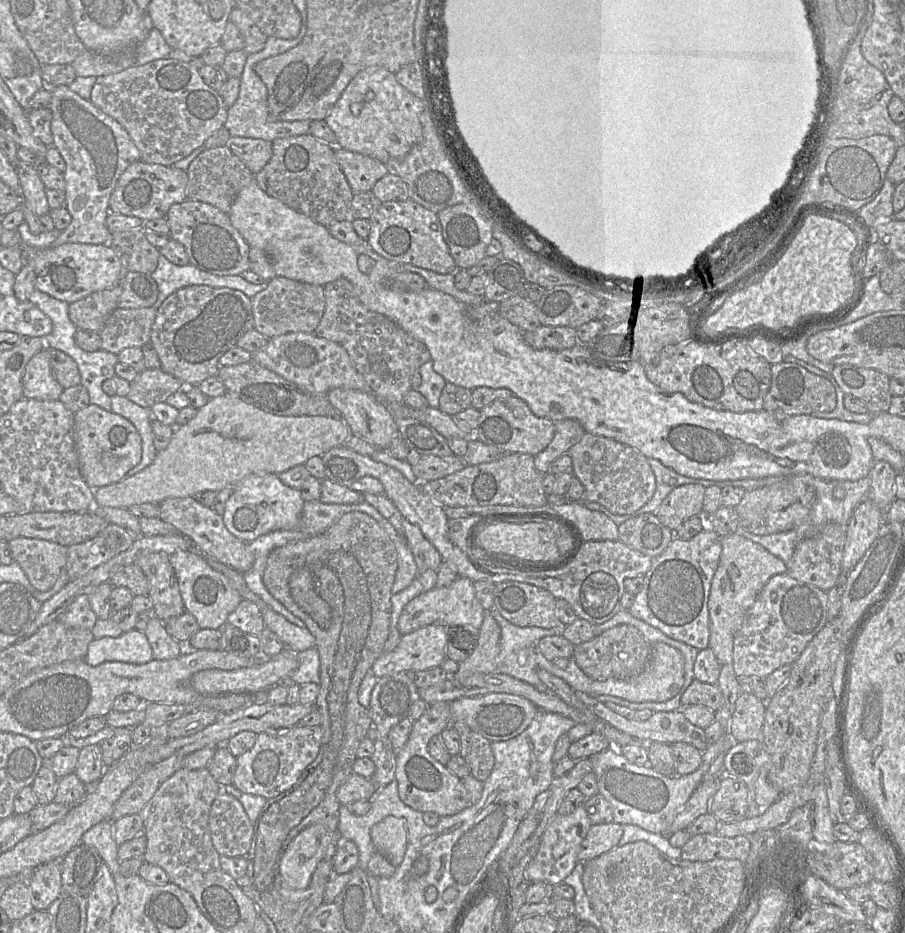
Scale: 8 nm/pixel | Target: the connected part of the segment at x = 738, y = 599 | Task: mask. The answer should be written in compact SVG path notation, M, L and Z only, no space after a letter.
M737 532L721 537L722 551L718 567L713 576L708 597L709 647L713 650L719 664L733 663L734 636L740 629L744 617L754 604L768 580L787 572L784 562Z

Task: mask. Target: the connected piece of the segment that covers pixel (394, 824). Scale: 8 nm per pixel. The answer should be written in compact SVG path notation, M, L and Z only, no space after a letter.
M387 816L370 830L375 850L398 867L403 861L407 848L407 827L405 821L395 816Z

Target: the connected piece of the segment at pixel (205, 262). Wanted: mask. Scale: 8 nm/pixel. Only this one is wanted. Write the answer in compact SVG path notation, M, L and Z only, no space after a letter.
M187 199L173 204L165 218L170 238L184 247L191 265L218 276L240 275L249 270L250 246L233 227L226 213L210 204Z

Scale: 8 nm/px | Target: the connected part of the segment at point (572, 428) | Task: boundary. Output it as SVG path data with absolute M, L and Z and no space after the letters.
M563 419L555 422L555 435L550 444L542 452L534 456L534 464L539 473L547 474L551 463L580 441L586 433L576 420Z

